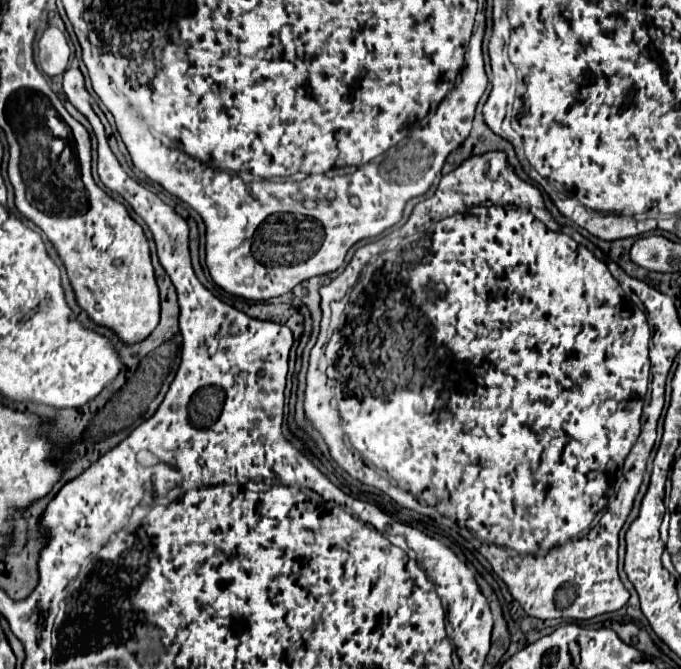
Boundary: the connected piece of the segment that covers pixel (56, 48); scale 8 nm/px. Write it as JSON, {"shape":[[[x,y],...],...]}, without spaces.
{"shape":[[[47,28],[39,40],[39,62],[47,76],[59,76],[69,66],[69,44],[59,28]]]}

